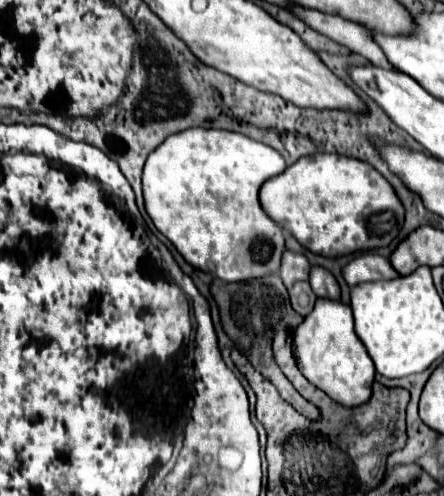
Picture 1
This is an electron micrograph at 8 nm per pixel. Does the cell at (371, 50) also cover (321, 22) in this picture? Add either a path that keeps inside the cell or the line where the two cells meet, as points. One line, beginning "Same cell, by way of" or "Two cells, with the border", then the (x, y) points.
Same cell, by way of (346, 32)

